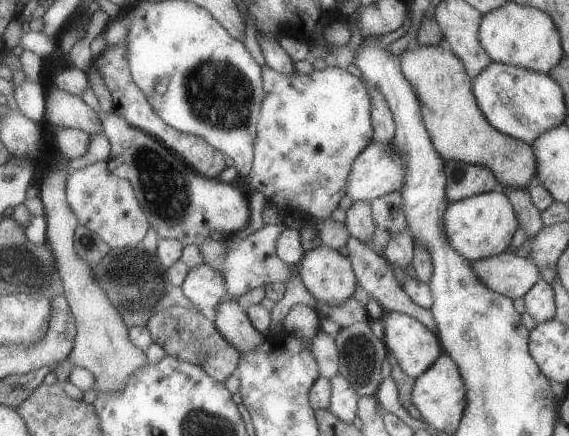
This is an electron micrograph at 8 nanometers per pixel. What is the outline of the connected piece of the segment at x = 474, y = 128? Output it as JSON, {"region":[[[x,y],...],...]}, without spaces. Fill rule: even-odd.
{"region":[[[415,42],[411,43],[400,56],[400,70],[403,77],[409,82],[415,98],[417,98],[421,117],[421,122],[433,149],[439,154],[439,157],[445,160],[455,160],[456,162],[465,162],[466,164],[479,164],[495,176],[499,182],[499,189],[505,188],[526,188],[535,177],[535,158],[530,145],[520,142],[515,138],[500,134],[479,111],[475,98],[473,97],[471,78],[467,76],[463,64],[455,54],[451,53],[445,45],[422,46]]]}

